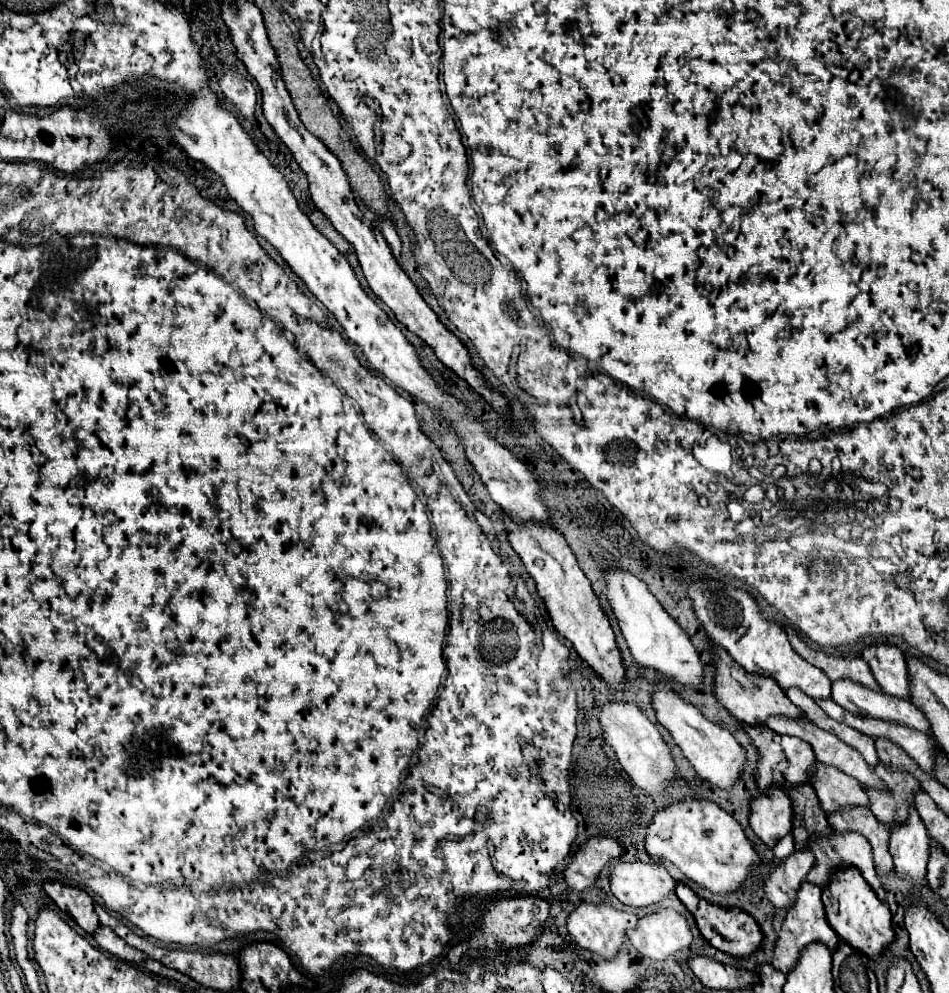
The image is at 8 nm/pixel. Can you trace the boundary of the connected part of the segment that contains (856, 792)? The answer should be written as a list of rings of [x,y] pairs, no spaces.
[[[815,763],[811,773],[811,785],[817,791],[821,807],[825,813],[843,809],[845,805],[869,805],[869,797],[857,779],[833,769],[831,765]]]

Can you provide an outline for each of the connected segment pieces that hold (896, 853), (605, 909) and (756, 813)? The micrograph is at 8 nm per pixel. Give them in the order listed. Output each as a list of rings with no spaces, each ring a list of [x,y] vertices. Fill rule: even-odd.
[[[915,805],[909,809],[905,825],[895,825],[891,829],[889,853],[901,875],[917,885],[923,885],[929,861],[929,835]]]
[[[581,903],[567,917],[567,931],[575,937],[575,941],[581,947],[585,947],[605,959],[617,955],[619,947],[627,939],[625,931],[633,929],[635,925],[637,925],[635,913],[627,913],[627,911],[619,911],[615,907],[609,907],[609,905],[595,905],[595,903]]]
[[[771,785],[767,793],[753,797],[749,803],[749,809],[751,809],[751,815],[749,815],[751,829],[769,849],[791,831],[791,825],[793,825],[791,801],[781,787]]]

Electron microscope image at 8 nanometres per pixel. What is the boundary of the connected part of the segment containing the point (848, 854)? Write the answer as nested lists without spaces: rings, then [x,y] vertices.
[[[837,833],[835,837],[817,837],[809,851],[817,857],[817,865],[807,873],[807,881],[815,885],[827,885],[829,875],[837,867],[855,865],[863,879],[873,887],[873,891],[885,901],[885,891],[881,881],[877,879],[877,871],[873,865],[871,845],[859,833]]]

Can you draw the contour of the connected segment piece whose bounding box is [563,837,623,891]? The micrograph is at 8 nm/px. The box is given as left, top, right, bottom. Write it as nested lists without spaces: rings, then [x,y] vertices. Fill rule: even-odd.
[[[591,837],[573,855],[569,867],[563,871],[563,879],[571,889],[583,891],[595,883],[599,871],[609,863],[609,859],[619,857],[621,853],[623,849],[615,839]]]

